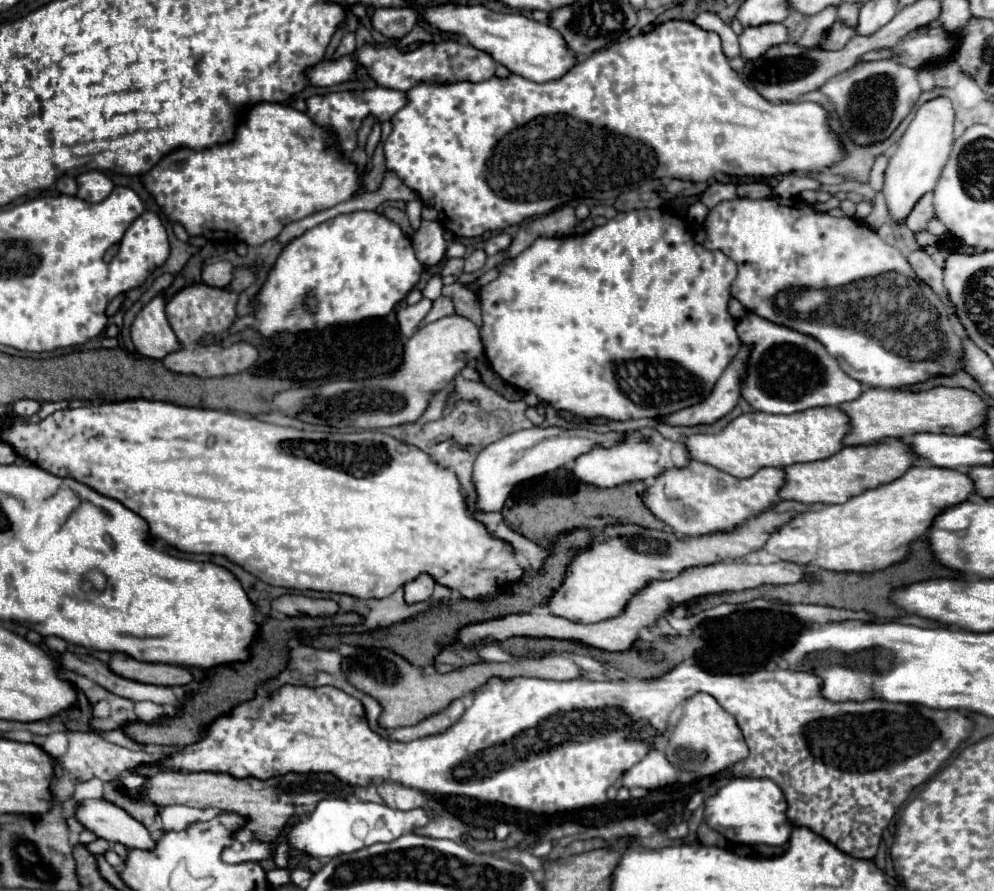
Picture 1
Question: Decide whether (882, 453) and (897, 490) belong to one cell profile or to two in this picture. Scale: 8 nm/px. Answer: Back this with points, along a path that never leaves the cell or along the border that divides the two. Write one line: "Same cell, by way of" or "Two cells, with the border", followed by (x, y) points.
Two cells, with the border (868, 491), (881, 487), (881, 484), (892, 483), (893, 480), (900, 479), (916, 463)

